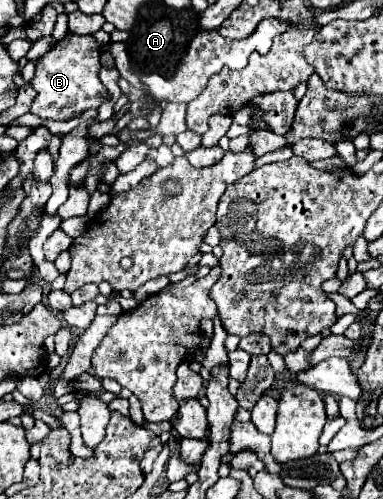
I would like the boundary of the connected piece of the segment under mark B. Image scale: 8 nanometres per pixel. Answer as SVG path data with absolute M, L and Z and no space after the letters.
M68 32L62 40L58 40L50 52L36 60L36 76L30 84L38 94L30 108L32 114L40 118L68 120L88 108L98 110L108 98L108 90L98 78L98 72L102 70L100 54L102 46L96 42L94 34Z

